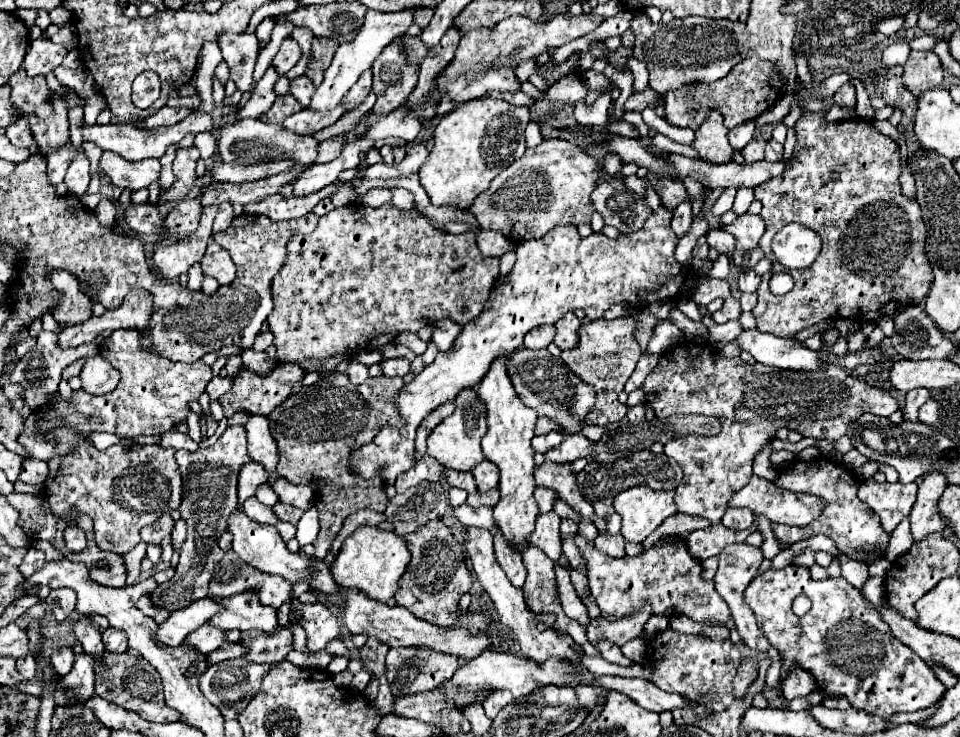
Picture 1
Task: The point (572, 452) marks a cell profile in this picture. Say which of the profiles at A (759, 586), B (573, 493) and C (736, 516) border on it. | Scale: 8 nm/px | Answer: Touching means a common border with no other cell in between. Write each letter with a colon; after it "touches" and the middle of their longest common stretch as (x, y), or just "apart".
A: apart
B: touches (557, 463)
C: apart

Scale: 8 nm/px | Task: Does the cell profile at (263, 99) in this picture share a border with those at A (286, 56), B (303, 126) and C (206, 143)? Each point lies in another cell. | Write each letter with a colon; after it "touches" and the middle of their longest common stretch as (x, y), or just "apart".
A: touches (275, 70)
B: apart
C: apart

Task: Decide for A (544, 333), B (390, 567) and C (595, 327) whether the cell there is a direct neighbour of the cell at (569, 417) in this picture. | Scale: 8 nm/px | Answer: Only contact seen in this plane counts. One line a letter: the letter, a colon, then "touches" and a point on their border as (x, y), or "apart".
A: touches (534, 349)
B: apart
C: touches (582, 382)

